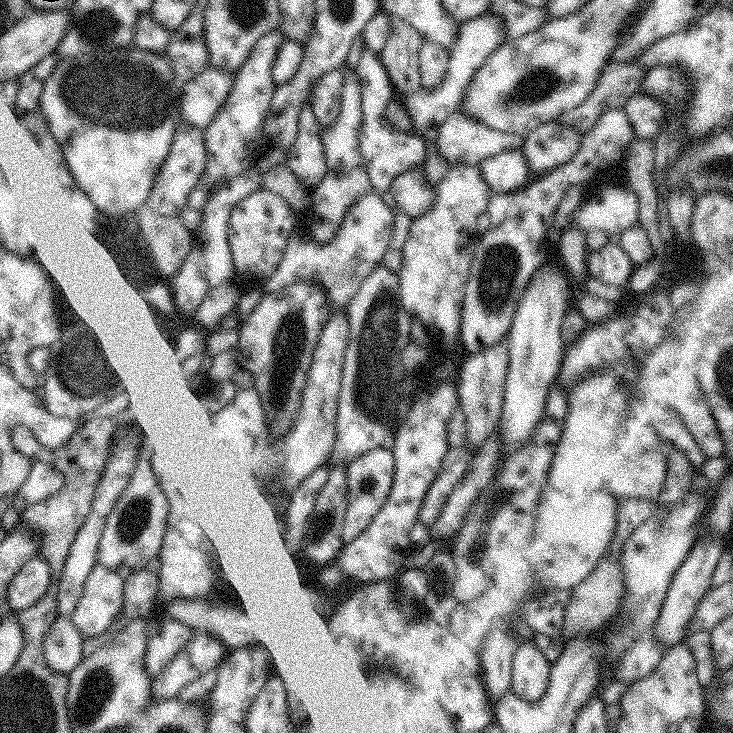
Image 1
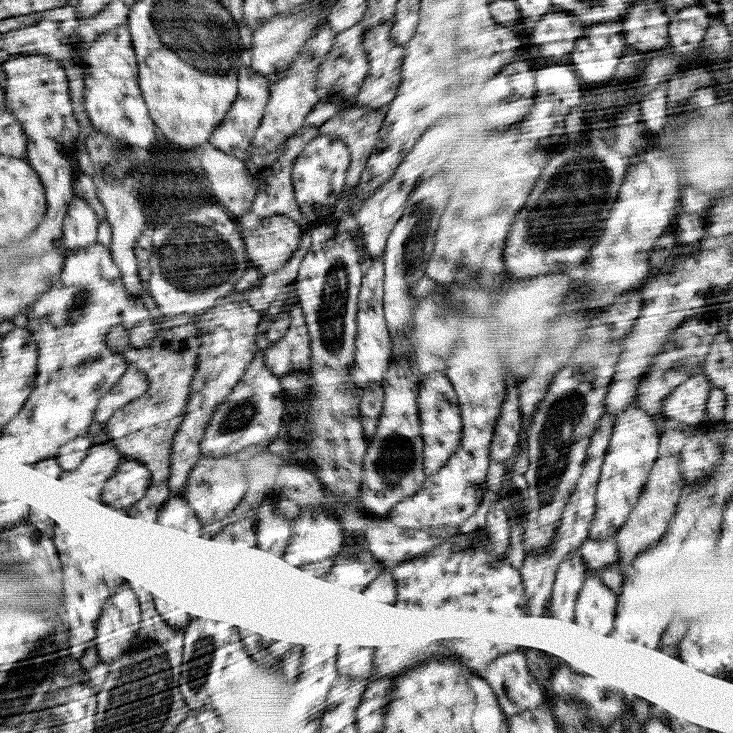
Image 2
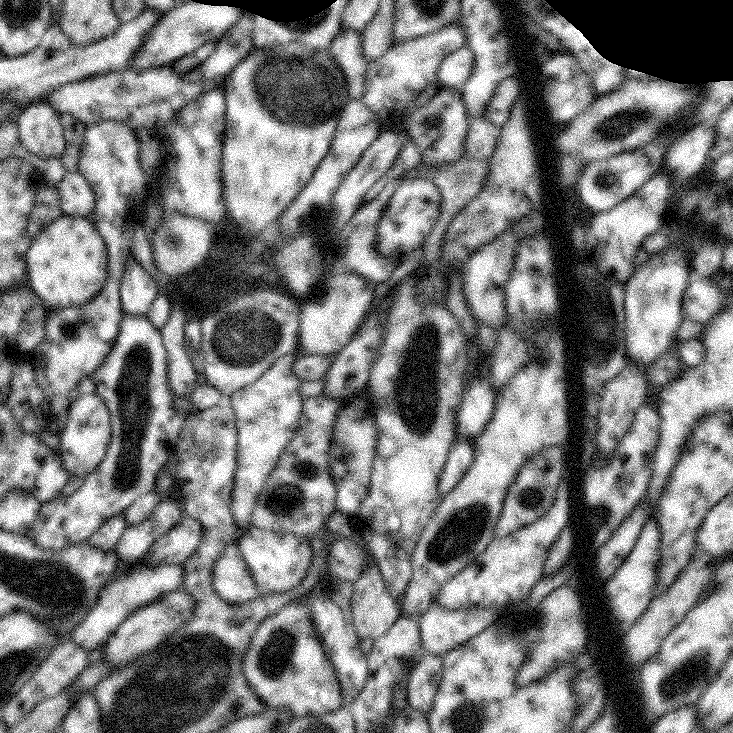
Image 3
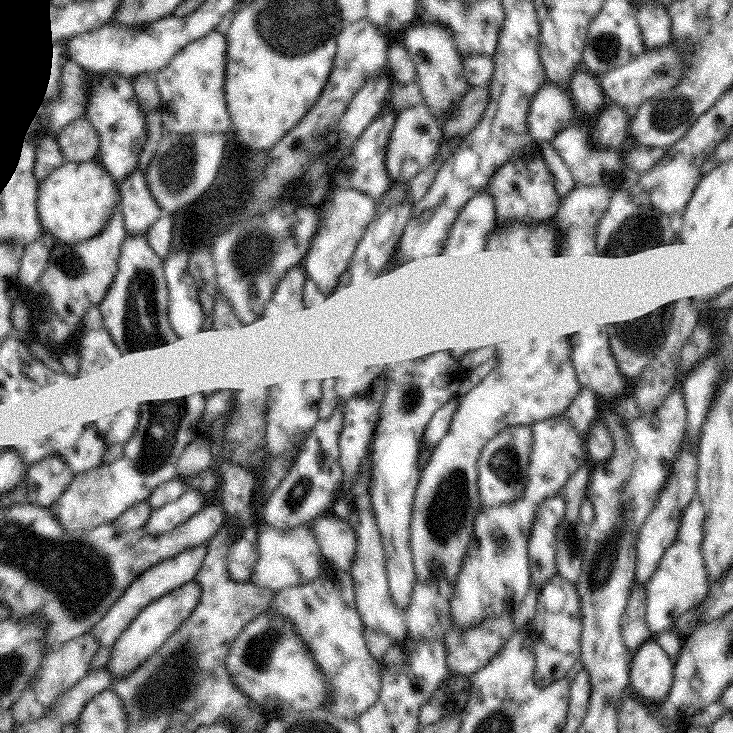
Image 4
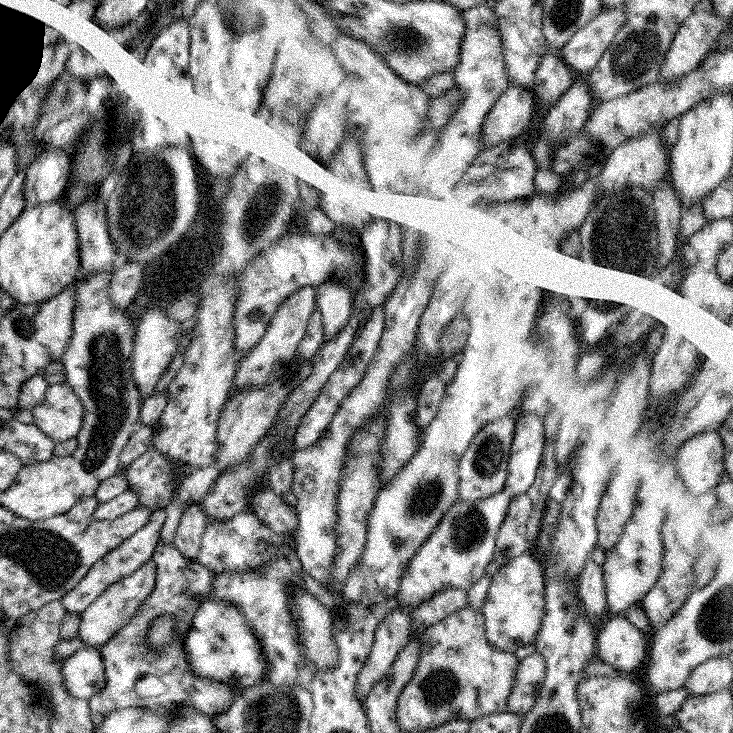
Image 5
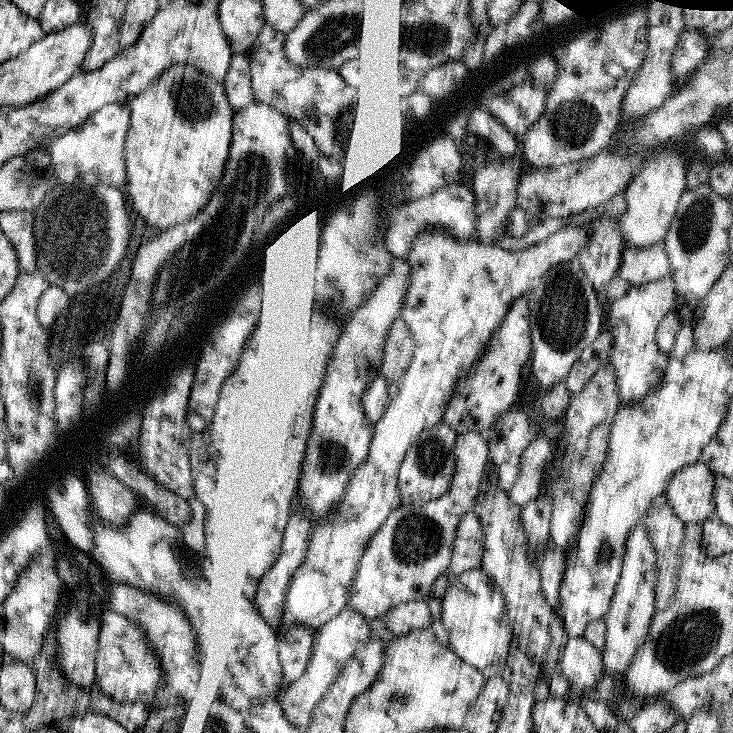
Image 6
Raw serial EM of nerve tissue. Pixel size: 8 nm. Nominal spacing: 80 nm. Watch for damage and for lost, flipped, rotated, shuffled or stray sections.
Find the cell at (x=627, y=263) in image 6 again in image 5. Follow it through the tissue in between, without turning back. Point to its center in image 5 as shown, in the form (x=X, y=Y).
(x=724, y=202)

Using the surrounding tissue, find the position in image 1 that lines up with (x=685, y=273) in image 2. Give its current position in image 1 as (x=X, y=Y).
(x=595, y=358)

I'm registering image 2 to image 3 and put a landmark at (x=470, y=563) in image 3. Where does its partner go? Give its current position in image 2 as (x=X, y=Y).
(x=420, y=488)

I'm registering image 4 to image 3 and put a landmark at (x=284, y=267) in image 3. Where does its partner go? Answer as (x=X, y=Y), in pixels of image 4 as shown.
(x=291, y=175)

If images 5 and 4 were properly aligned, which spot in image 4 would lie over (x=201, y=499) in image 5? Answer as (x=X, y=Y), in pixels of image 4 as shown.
(x=258, y=515)

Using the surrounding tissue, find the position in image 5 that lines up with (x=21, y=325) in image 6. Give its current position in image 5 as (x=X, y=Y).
(x=89, y=313)

